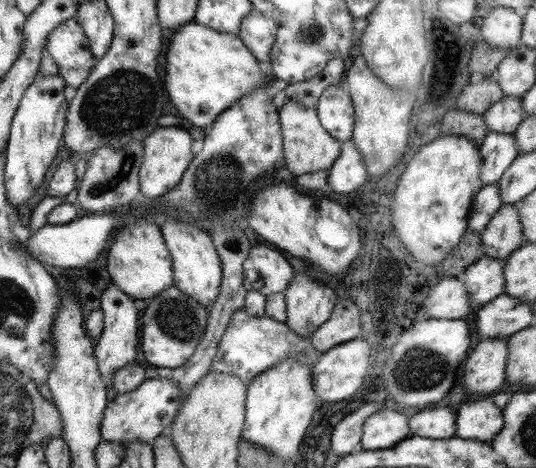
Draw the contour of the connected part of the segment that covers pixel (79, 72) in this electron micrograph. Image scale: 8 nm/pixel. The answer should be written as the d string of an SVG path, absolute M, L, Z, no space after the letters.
M75 17L65 19L49 33L45 49L57 66L57 74L67 87L77 89L87 80L94 57L88 52L88 40Z

